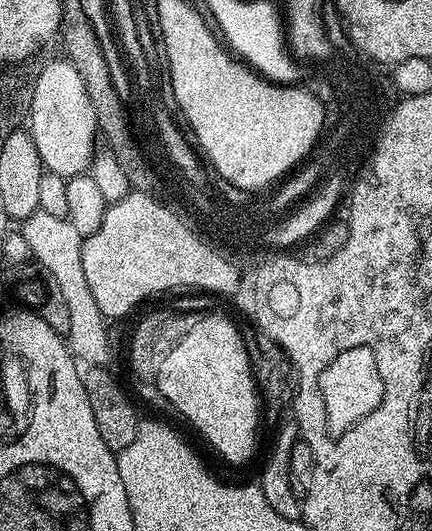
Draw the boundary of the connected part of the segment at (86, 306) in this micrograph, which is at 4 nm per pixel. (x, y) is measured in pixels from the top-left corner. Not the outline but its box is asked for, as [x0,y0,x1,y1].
[18,210,108,360]

